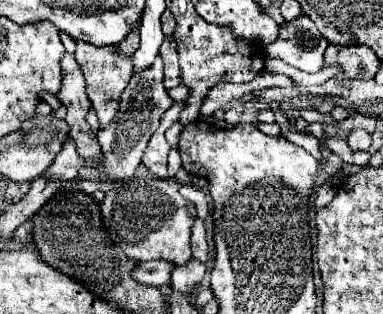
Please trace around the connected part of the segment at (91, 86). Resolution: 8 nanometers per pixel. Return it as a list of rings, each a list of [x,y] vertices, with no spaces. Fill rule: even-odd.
[[[76,42],[76,62],[86,78],[86,94],[92,102],[92,108],[98,114],[100,126],[108,126],[108,122],[118,112],[118,100],[122,90],[128,86],[132,76],[132,54],[122,54],[120,46],[92,46],[86,42]]]

